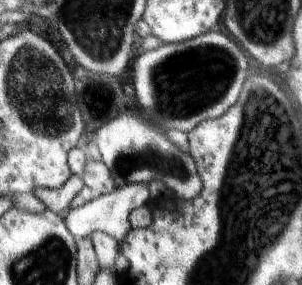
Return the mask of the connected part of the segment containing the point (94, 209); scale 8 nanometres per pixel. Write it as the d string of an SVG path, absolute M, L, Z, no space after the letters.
M131 182L131 184L115 189L109 194L95 197L80 207L70 209L64 214L67 230L71 232L75 241L87 238L93 231L99 230L103 234L109 234L111 238L115 238L115 242L120 245L123 240L126 240L127 233L132 229L131 224L129 224L131 210L145 205L146 202L149 202L149 199L149 184L145 184L145 182Z

